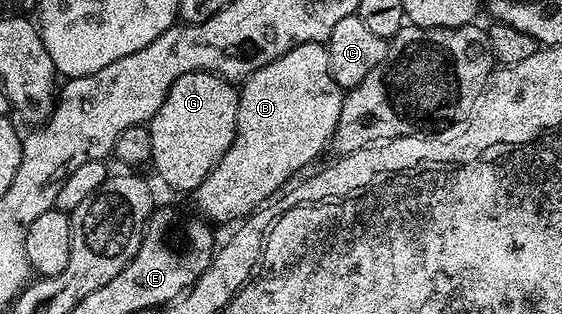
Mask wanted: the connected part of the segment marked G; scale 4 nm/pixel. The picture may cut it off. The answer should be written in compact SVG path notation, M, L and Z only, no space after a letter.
M191 72L178 78L150 121L151 167L156 167L157 174L170 187L188 194L195 193L206 174L218 166L222 154L230 150L237 118L238 92L229 81L214 72Z

